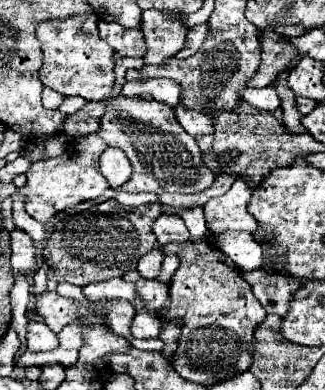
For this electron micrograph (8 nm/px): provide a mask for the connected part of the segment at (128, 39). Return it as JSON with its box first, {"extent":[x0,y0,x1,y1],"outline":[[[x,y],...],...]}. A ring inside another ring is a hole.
{"extent":[99,20,145,58],"outline":[[[99,20],[101,38],[117,50],[119,56],[135,56],[141,58],[145,54],[145,40],[139,28],[123,28],[115,22]]]}

